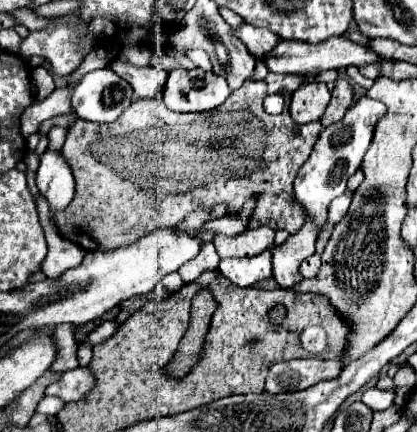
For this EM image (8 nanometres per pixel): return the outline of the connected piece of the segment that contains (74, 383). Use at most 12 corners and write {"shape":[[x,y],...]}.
{"shape":[[88,367],[64,371],[46,395],[64,403],[82,401],[94,389]]}

